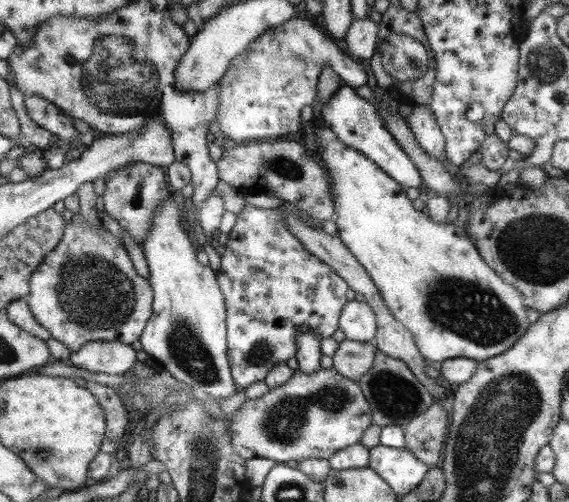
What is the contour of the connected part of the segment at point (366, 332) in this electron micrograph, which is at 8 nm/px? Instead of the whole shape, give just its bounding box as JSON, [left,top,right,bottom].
[340,299,376,342]

